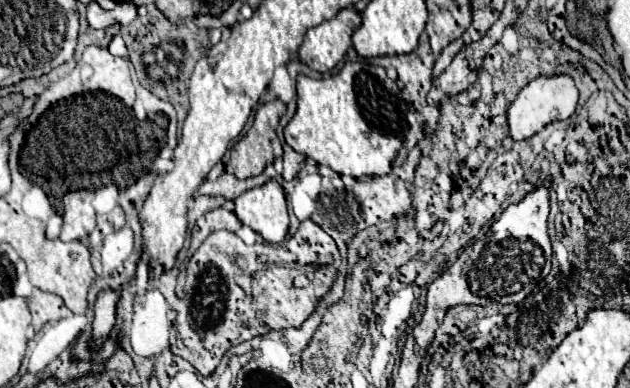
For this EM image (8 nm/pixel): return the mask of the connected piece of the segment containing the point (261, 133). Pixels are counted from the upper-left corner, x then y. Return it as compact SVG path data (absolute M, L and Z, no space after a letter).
M278 99L264 103L256 111L254 125L230 149L230 169L238 179L260 175L268 163L283 155L283 147L276 134L276 127L284 113L286 113L286 105Z

